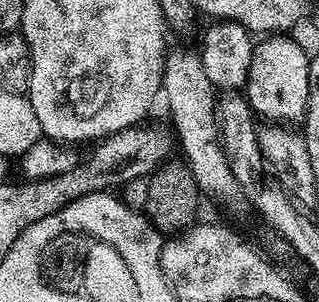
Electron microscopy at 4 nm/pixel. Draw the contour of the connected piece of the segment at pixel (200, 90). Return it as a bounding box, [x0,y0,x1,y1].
[162,50,239,199]

